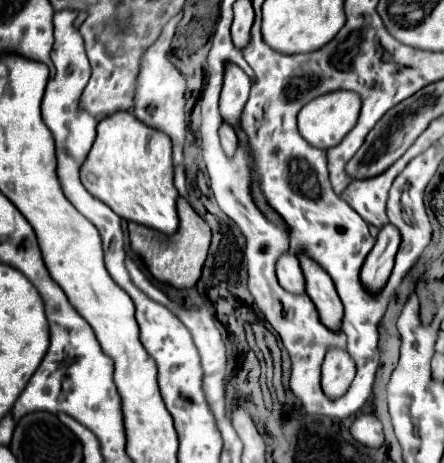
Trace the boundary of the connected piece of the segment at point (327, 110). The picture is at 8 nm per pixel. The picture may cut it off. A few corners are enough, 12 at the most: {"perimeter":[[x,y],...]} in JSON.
{"perimeter":[[336,90],[298,112],[298,130],[328,150],[356,126],[362,100]]}

